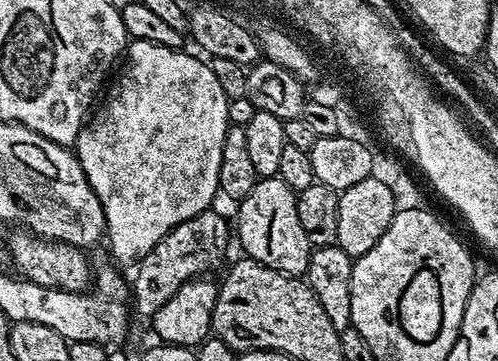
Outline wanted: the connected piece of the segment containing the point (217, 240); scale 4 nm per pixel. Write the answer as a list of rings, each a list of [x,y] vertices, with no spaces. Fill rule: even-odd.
[[[216,210],[199,212],[194,218],[174,226],[174,230],[167,232],[146,254],[139,264],[135,265],[136,277],[130,280],[130,304],[136,312],[144,318],[150,318],[186,282],[212,274],[212,271],[224,260],[228,252],[228,236],[230,240],[230,224],[216,213]]]

